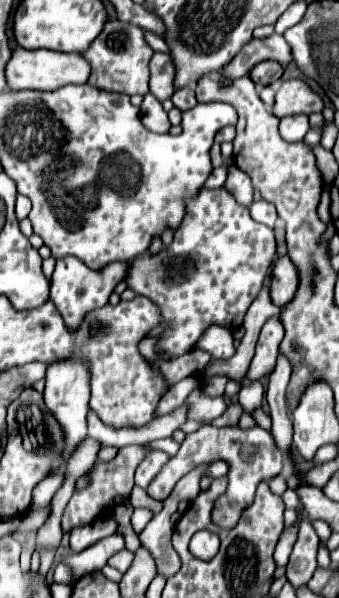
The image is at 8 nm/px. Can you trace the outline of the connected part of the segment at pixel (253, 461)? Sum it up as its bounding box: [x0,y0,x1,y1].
[147,426,283,528]

